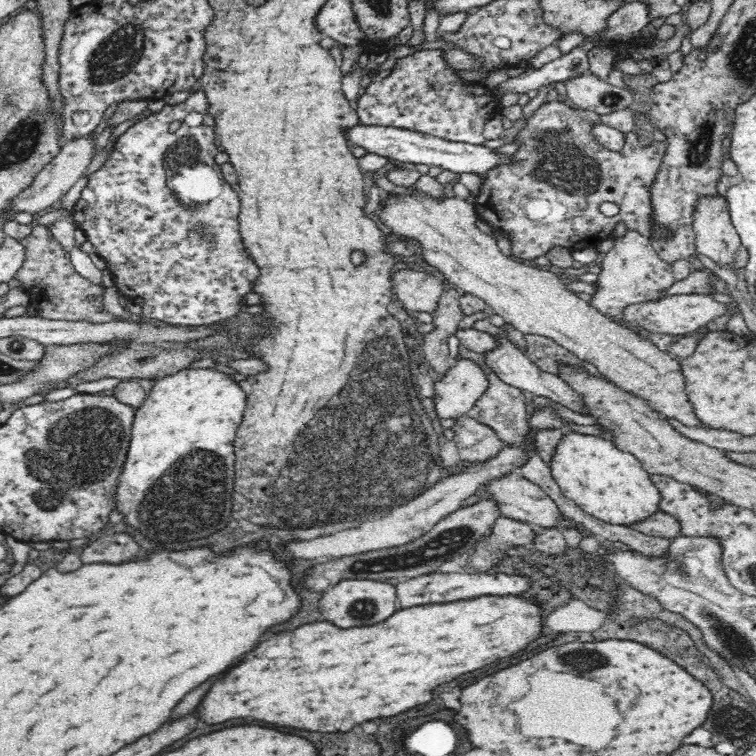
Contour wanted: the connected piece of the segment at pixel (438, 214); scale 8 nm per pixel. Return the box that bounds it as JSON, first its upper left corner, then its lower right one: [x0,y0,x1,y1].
[376,190,704,426]

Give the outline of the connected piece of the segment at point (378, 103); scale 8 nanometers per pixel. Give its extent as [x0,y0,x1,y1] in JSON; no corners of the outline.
[357,49,500,145]

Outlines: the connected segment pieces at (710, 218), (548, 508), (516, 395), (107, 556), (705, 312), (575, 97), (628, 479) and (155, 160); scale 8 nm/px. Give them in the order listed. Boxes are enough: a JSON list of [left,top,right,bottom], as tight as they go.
[[695,194,741,267],[480,473,591,538],[466,371,529,446],[80,533,140,562],[622,294,735,335],[565,74,633,115],[548,431,661,527],[70,90,261,326]]

